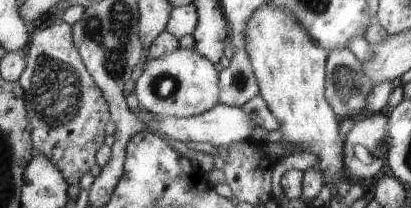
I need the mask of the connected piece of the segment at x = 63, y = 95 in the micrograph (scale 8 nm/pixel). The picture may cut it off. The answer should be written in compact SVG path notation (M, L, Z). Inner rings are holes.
M61 20L40 21L31 32L24 52L26 66L18 82L25 95L28 130L34 153L44 155L53 165L56 165L68 186L75 185L96 164L97 150L102 146L106 136L105 125L111 121L107 102L86 70L77 46L73 43L72 25Z

